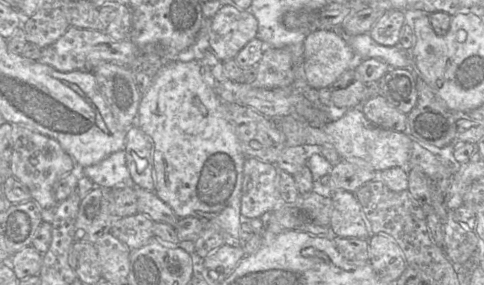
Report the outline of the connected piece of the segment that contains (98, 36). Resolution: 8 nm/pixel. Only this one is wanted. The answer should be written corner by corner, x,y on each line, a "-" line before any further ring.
70,26
56,42
42,49
42,54
38,61
60,72
93,72
100,63
104,62
132,67
140,62
140,57
142,57
142,52
130,39
115,41
103,30
80,29

